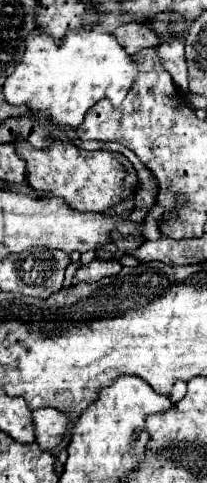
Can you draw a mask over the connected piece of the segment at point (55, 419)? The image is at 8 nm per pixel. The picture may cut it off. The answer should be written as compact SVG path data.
M53 407L35 409L33 413L33 427L35 427L35 443L43 451L51 451L57 447L65 435L67 417Z

